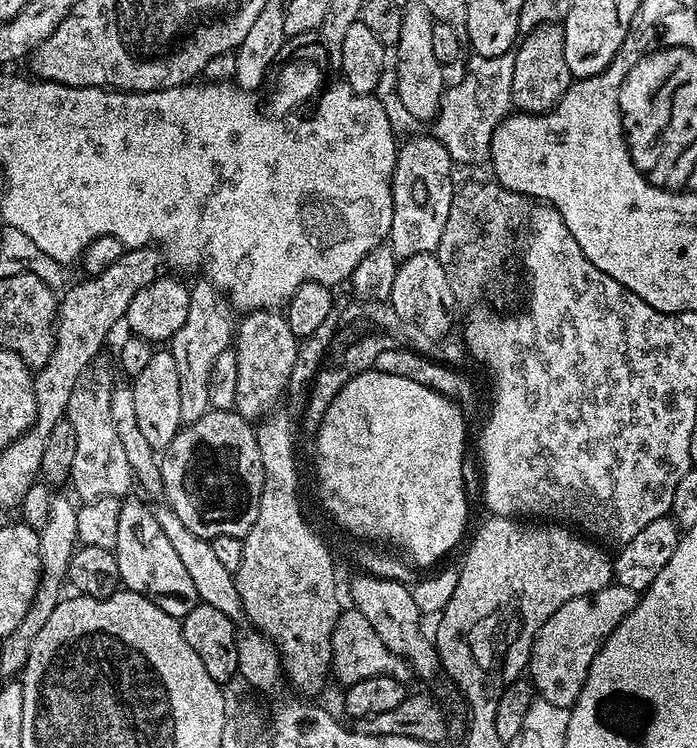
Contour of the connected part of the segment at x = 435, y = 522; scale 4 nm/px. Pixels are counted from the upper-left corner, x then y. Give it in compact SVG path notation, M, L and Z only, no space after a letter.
M378 371L363 372L358 378L350 378L342 390L338 390L338 398L330 402L330 410L320 423L320 429L314 433L316 440L316 480L320 483L320 500L324 508L349 532L362 542L385 540L388 544L397 544L402 551L408 552L407 559L413 565L432 564L440 560L460 539L463 541L464 527L468 524L468 496L464 493L464 419L465 413L455 400L448 399L426 386L418 385L407 378L395 377L394 374Z

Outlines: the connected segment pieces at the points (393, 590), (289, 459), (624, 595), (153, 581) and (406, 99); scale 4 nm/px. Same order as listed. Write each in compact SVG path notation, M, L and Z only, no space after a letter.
M357 574L352 580L352 604L351 607L355 611L362 614L362 618L366 618L366 622L370 622L370 626L374 626L374 634L378 634L378 638L382 638L382 642L386 642L386 646L391 652L400 659L408 663L409 669L413 673L416 672L422 679L428 680L431 676L440 676L442 669L440 666L440 656L436 653L436 645L431 639L424 637L424 632L420 629L420 620L422 613L418 610L418 606L414 606L414 598L412 597L411 587L407 584L400 584L394 580L383 580L376 576L367 574Z
M276 410L273 411L271 414L264 417L263 420L259 421L255 425L256 429L256 441L258 442L258 450L262 454L262 470L264 471L264 481L262 482L262 498L258 502L258 518L254 518L254 526L250 526L250 530L248 531L248 535L243 537L244 541L244 549L242 550L242 566L238 566L238 570L235 572L236 577L236 585L238 586L238 594L240 595L240 601L242 602L242 606L244 607L244 616L246 620L249 620L251 627L255 629L257 632L261 632L264 637L268 639L274 645L277 652L280 653L280 667L282 669L283 675L286 677L286 680L289 680L290 683L293 684L294 687L297 688L297 693L303 694L305 697L312 698L315 692L320 692L324 688L324 679L329 679L330 676L330 669L332 667L332 631L334 630L334 626L336 625L337 618L340 617L340 613L342 611L342 605L340 605L340 596L336 593L336 572L332 569L332 556L328 553L328 548L324 545L324 540L322 537L319 536L318 533L315 532L314 529L311 528L310 525L304 521L304 512L300 509L300 472L296 469L296 436L292 433L292 424L294 424L293 417L289 416L287 411L284 410Z
M613 582L589 596L570 598L566 606L558 606L558 610L550 614L542 630L538 630L526 669L539 699L550 702L553 706L571 709L586 682L586 674L598 650L622 622L622 618L626 618L626 614L634 610L637 599L637 592L626 590L626 586Z
M125 499L121 503L118 514L118 538L114 551L120 583L127 591L137 592L154 602L154 606L158 606L166 614L183 618L200 603L198 590L194 590L194 581L186 566L182 566L182 558L178 558L174 546L170 546L170 540L160 529L153 509L148 509L140 500L132 499Z
M418 2L409 3L404 9L402 34L394 47L396 53L396 88L394 94L402 102L409 117L415 120L435 121L436 112L440 109L440 99L444 96L445 65L434 58L432 43L433 18Z

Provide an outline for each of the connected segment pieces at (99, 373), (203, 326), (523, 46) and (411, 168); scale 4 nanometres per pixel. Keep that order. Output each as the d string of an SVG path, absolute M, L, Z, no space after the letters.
M89 367L72 388L66 413L66 419L70 422L70 426L74 426L74 434L78 441L70 484L71 487L76 487L77 494L81 496L79 499L84 502L98 498L110 498L111 496L124 498L131 493L128 491L132 486L134 488L132 467L130 462L126 462L126 446L122 446L122 438L118 438L118 430L114 430L114 418L110 414L110 398L112 397L114 379L112 380L111 374L106 369L96 367Z
M200 278L190 288L190 311L186 314L186 322L182 322L182 330L174 334L170 341L170 351L174 354L174 362L178 362L178 382L180 384L180 413L182 425L198 422L202 414L210 410L210 366L214 366L214 358L218 354L229 351L234 340L234 309L228 303L227 296L213 286L212 281Z
M559 23L538 26L515 45L512 102L519 111L529 114L548 112L573 83L570 66L566 66L564 29Z
M435 135L416 136L399 145L392 175L392 235L390 247L397 261L412 255L435 253L446 236L446 218L452 209L454 165L446 146Z

